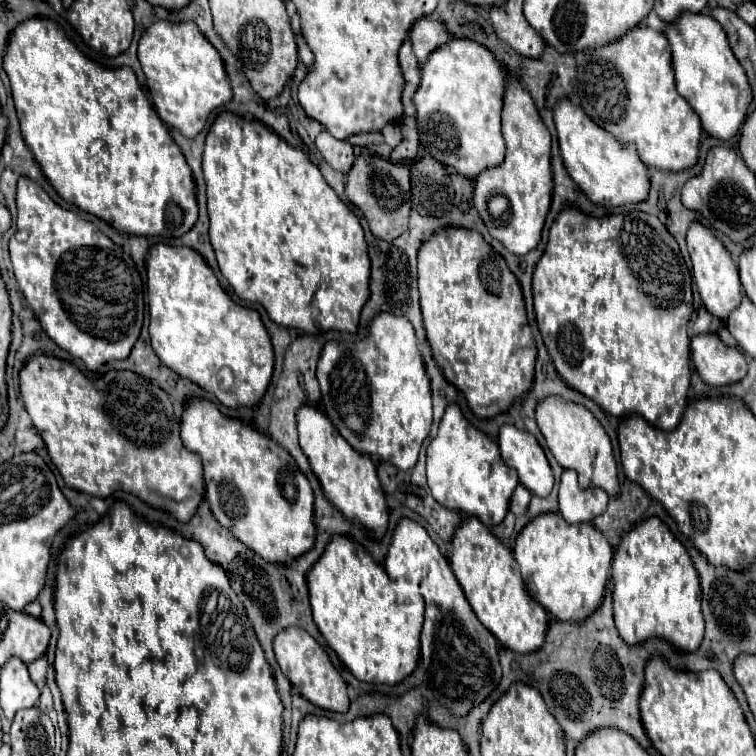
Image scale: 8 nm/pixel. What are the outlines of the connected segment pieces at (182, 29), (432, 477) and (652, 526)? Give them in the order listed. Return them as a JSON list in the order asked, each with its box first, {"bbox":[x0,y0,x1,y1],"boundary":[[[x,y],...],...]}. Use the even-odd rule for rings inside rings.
[{"bbox":[138,22,232,138],"boundary":[[[154,22],[138,42],[138,60],[146,74],[152,104],[166,126],[194,138],[202,132],[210,112],[232,100],[230,80],[218,50],[202,36],[196,24]]]},{"bbox":[426,404,518,528],"boundary":[[[456,404],[446,408],[438,434],[426,448],[426,480],[438,504],[476,516],[488,528],[504,520],[514,488],[518,486],[518,474],[514,468],[502,464],[498,444],[468,424]]]},{"bbox":[612,516,704,652],"boundary":[[[652,516],[622,536],[612,562],[614,620],[626,644],[642,644],[648,638],[662,638],[682,652],[694,652],[704,636],[700,612],[700,578],[690,554],[672,536],[668,526]]]}]

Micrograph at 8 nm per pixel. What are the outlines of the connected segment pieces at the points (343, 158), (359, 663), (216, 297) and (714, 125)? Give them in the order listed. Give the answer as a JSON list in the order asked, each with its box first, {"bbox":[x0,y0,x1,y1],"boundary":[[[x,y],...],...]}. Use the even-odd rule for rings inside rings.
[{"bbox":[316,132,354,174],"boundary":[[[320,132],[316,136],[316,148],[322,152],[324,160],[338,172],[346,174],[354,164],[354,152],[352,144],[348,140],[336,140],[328,132]]]},{"bbox":[308,536,424,686],"boundary":[[[334,536],[320,560],[312,566],[308,588],[314,622],[320,634],[358,680],[394,686],[414,672],[420,658],[420,630],[424,624],[424,600],[414,582],[390,580],[386,570],[374,562],[360,544],[346,536]]]},{"bbox":[148,244,274,408],"boundary":[[[168,244],[152,246],[148,256],[148,298],[150,340],[164,366],[212,392],[226,408],[260,404],[274,370],[270,336],[258,312],[236,304],[196,250]]]},{"bbox":[666,14,752,140],"boundary":[[[682,14],[678,22],[666,26],[666,38],[672,46],[672,66],[676,74],[678,94],[700,116],[702,128],[720,140],[730,140],[738,134],[748,108],[752,90],[746,70],[730,52],[724,28],[710,14]]]}]

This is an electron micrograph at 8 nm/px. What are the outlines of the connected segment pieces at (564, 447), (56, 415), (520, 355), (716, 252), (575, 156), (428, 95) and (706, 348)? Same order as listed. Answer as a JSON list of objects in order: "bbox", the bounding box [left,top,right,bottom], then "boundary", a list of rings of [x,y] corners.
[{"bbox":[536,396,620,496],"boundary":[[[556,396],[544,398],[538,408],[536,408],[536,422],[540,426],[542,436],[546,438],[546,444],[556,458],[556,462],[566,468],[574,470],[578,474],[580,486],[582,488],[602,488],[608,492],[608,496],[618,496],[620,494],[620,484],[618,484],[618,468],[616,460],[612,454],[612,444],[608,434],[604,432],[602,424],[580,404],[564,402],[562,398],[558,400]]]},{"bbox":[20,354,204,522],"boundary":[[[36,354],[20,372],[20,394],[32,424],[46,442],[54,466],[60,470],[70,488],[96,498],[106,498],[114,490],[124,490],[138,496],[152,508],[166,510],[180,522],[194,516],[204,498],[202,462],[198,454],[184,448],[180,440],[180,418],[174,414],[172,402],[162,388],[126,370],[110,370],[102,378],[92,380],[60,358]]]},{"bbox":[418,228,536,418],"boundary":[[[442,228],[420,246],[418,288],[426,336],[432,346],[434,360],[446,380],[466,396],[474,416],[494,418],[496,414],[508,412],[514,400],[522,398],[530,390],[534,378],[536,342],[526,318],[522,288],[504,258],[498,256],[476,230]]]},{"bbox":[686,222,742,320],"boundary":[[[694,222],[690,226],[686,242],[688,242],[688,252],[690,252],[690,258],[694,264],[694,280],[696,280],[698,294],[702,298],[704,308],[718,320],[726,320],[730,316],[730,312],[734,308],[738,308],[740,298],[742,298],[742,294],[740,294],[742,286],[740,286],[738,268],[736,268],[734,260],[730,258],[724,244],[712,234],[712,230],[702,226],[700,222]]]},{"bbox":[554,100,650,206],"boundary":[[[562,100],[554,110],[554,122],[558,130],[560,156],[572,180],[586,192],[588,200],[600,206],[624,206],[642,202],[650,192],[648,168],[638,156],[634,144],[622,144],[614,140],[604,128],[598,128],[582,108],[570,100]]]},{"bbox":[414,38,506,178],"boundary":[[[452,38],[448,44],[434,50],[422,66],[422,84],[414,94],[420,144],[430,152],[430,156],[446,166],[452,166],[466,178],[476,178],[482,170],[502,164],[504,138],[500,136],[500,114],[506,86],[506,68],[482,44],[468,38]]]},{"bbox":[690,334,748,386],"boundary":[[[716,334],[694,336],[690,350],[696,372],[710,386],[734,384],[748,372],[746,356],[738,348],[722,344]]]}]

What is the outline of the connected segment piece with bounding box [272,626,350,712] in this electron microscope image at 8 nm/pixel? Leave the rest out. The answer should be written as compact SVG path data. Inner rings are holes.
M286 628L274 638L274 654L276 662L282 668L284 676L292 682L292 686L298 688L298 692L312 702L318 708L334 710L334 712L348 712L350 700L346 692L346 682L338 674L338 670L332 666L328 654L320 648L320 644L302 628Z

